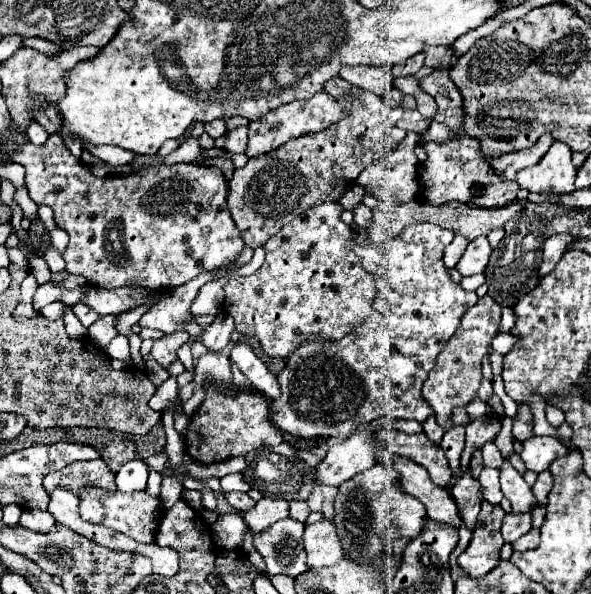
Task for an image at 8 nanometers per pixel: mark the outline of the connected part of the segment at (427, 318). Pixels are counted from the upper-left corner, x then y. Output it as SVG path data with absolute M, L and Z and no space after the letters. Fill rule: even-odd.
M412 224L402 230L400 236L382 242L368 244L366 236L358 226L352 228L354 238L350 248L376 278L376 298L374 298L374 314L368 316L354 332L346 334L340 340L320 340L312 336L306 344L300 344L294 354L288 356L284 370L278 374L280 380L280 396L272 402L270 414L272 422L288 434L302 438L348 438L356 426L366 424L380 416L392 418L410 418L424 422L434 414L430 404L422 398L422 384L430 370L436 364L436 358L450 336L456 332L460 318L468 308L478 302L476 292L466 292L462 286L454 284L450 272L442 264L442 250L450 244L454 234L450 230L438 228L434 224Z

